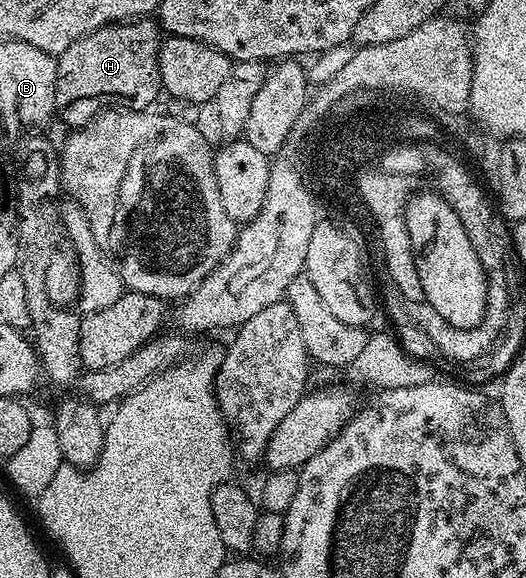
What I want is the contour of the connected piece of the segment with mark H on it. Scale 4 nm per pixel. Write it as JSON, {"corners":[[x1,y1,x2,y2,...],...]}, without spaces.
{"corners":[[134,18,126,22,111,23,95,32,80,37,64,52,57,56,57,85,55,86,55,109,58,118,68,123,68,128,78,129,91,122,97,114,95,103,118,105,128,111,146,111,158,95,161,95,159,82,159,44,161,28,154,18]]}

